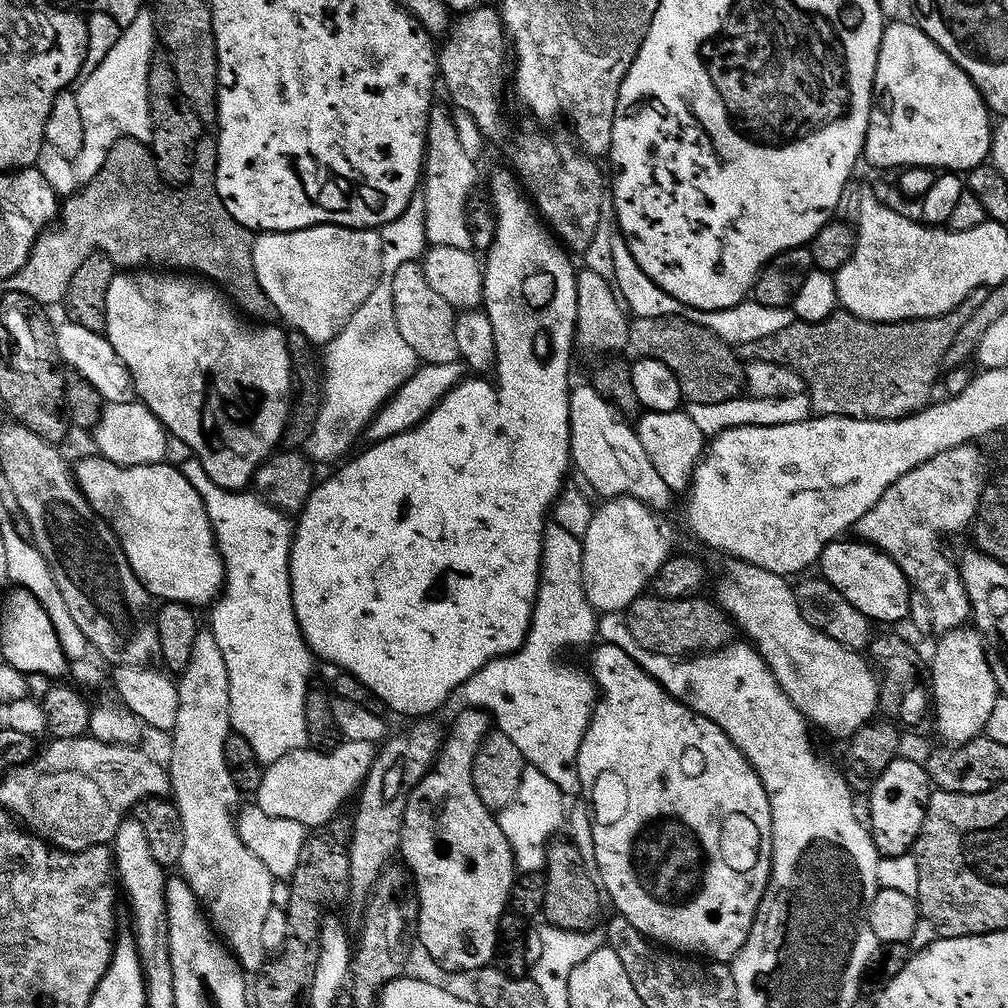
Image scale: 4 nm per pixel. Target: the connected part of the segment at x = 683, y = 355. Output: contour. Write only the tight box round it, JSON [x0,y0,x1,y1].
[622,314,745,402]

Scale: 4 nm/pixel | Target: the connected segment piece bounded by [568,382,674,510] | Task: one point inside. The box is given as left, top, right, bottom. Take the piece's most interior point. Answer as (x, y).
(604, 446)

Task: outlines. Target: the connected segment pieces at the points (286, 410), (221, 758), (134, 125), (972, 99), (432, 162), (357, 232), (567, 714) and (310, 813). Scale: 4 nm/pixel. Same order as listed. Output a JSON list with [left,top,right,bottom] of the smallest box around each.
[[103,270,294,490],[167,630,274,974],[75,8,158,181],[863,18,994,174],[422,102,477,250],[251,224,384,297],[462,522,598,794],[254,740,377,830]]

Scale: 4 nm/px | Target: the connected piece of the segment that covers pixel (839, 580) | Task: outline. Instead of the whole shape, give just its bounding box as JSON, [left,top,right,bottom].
[819,538,910,621]

